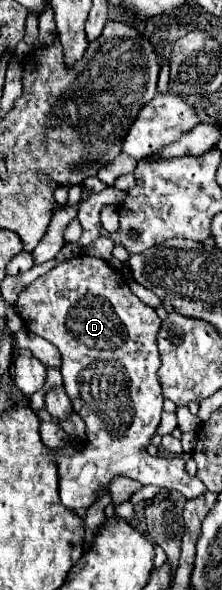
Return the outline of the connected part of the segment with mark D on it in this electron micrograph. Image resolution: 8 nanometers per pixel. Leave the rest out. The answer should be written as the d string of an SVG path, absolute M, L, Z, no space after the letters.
M78 255L74 259L58 263L48 273L30 283L16 301L24 327L38 337L44 337L58 347L62 357L64 389L72 401L74 411L86 421L86 445L76 455L64 455L60 449L52 451L58 467L58 493L66 509L82 511L96 501L96 493L110 485L118 475L132 477L142 485L158 485L162 489L176 489L188 499L204 493L206 487L198 477L190 477L184 469L182 457L152 457L146 447L150 445L162 415L162 387L158 381L160 357L156 347L156 333L160 331L160 317L152 307L142 303L126 285L122 273L112 269L104 259Z

